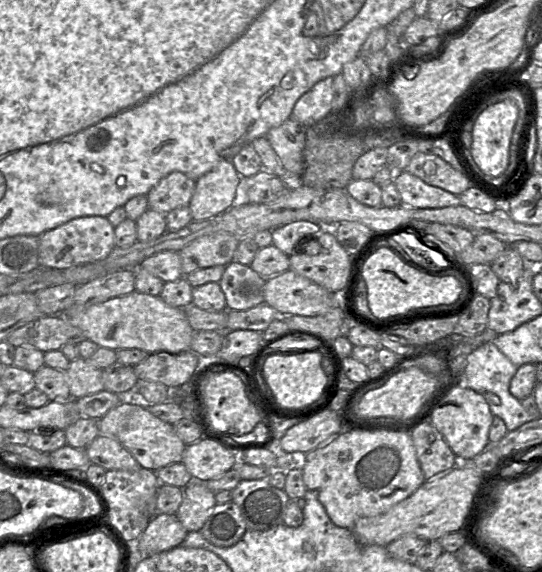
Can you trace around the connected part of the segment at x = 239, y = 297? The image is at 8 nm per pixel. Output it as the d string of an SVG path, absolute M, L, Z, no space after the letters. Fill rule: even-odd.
M232 261L219 281L228 310L247 310L265 304L265 278L251 266Z

